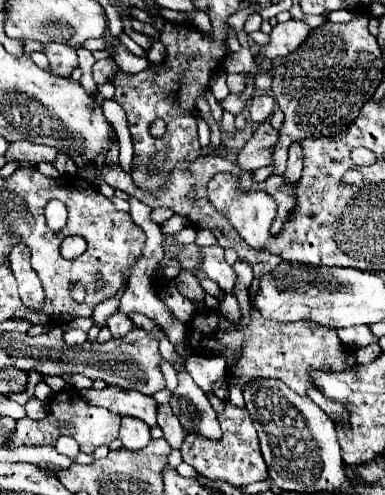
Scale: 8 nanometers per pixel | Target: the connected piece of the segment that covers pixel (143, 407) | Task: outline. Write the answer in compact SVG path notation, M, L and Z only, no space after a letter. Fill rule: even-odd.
M106 385L100 391L96 391L96 389L84 389L80 393L82 393L82 397L88 403L92 403L96 407L110 409L112 413L118 413L122 417L142 419L150 427L156 425L156 409L158 409L158 403L152 397L144 397L142 393L126 391L126 389L120 389L116 385Z

